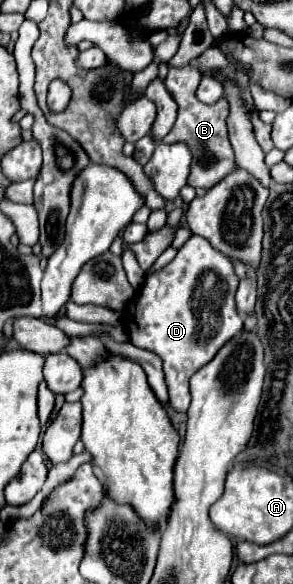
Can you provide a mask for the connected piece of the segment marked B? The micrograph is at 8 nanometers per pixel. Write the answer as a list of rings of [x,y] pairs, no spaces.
[[[183,67],[183,69],[169,69],[167,73],[167,91],[171,93],[171,97],[175,99],[175,103],[179,105],[179,115],[177,121],[171,129],[171,133],[163,139],[163,143],[185,143],[193,155],[193,163],[191,163],[191,175],[189,175],[189,185],[191,187],[203,187],[203,189],[211,189],[213,185],[217,185],[221,179],[225,179],[229,173],[233,173],[237,169],[235,163],[235,155],[229,143],[229,135],[227,135],[227,115],[229,115],[229,101],[223,99],[215,105],[205,105],[195,97],[197,85],[199,85],[199,71],[193,67]]]

